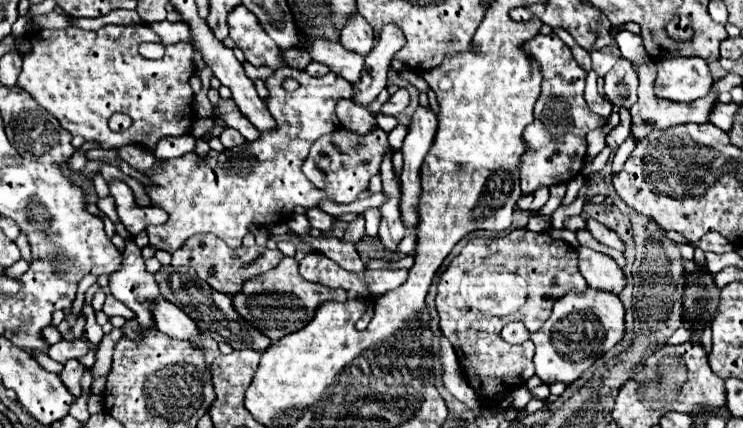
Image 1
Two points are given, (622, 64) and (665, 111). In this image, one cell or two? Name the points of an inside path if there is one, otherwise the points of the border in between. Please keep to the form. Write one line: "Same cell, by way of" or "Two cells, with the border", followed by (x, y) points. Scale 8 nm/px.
Two cells, with the border (629, 109), (637, 102), (637, 89), (639, 86), (639, 78), (637, 77), (635, 67)

